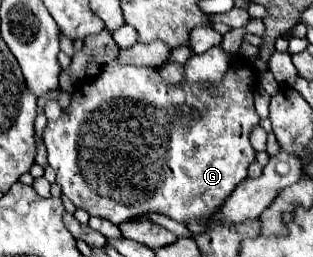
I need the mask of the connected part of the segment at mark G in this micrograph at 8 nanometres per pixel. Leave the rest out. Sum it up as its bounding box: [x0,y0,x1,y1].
[44,60,260,224]

